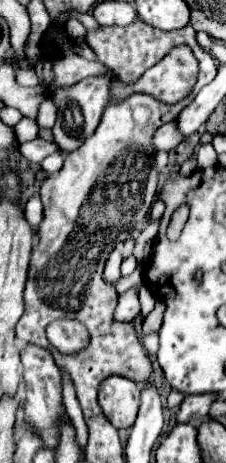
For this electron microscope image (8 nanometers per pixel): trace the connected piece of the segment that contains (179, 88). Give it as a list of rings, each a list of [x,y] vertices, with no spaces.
[[[179,46],[179,48],[173,48],[163,60],[159,60],[151,70],[147,70],[141,76],[141,80],[135,82],[133,86],[123,86],[115,78],[113,88],[111,88],[111,100],[123,100],[133,92],[147,92],[165,104],[175,104],[175,102],[187,98],[187,94],[191,94],[191,90],[197,84],[197,76],[199,76],[199,60],[195,60],[195,54],[191,54],[191,48]]]

